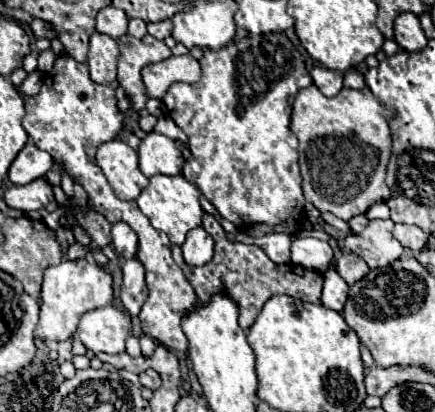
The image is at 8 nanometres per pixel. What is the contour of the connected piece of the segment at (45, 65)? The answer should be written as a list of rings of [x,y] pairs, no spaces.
[[[48,49],[48,51],[42,51],[42,53],[38,55],[38,71],[42,71],[42,73],[50,71],[52,65],[54,65],[54,61],[56,61],[56,55],[54,55],[50,49]]]

